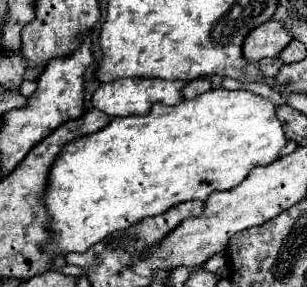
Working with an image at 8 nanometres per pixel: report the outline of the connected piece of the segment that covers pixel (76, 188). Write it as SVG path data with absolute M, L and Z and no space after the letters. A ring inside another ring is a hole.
M210 89L194 99L180 101L174 107L154 103L146 115L114 117L106 129L66 143L52 165L44 197L54 227L54 237L46 245L46 251L84 253L106 235L126 229L144 217L160 215L184 201L206 201L214 191L236 187L254 167L270 165L280 159L280 151L286 147L286 135L276 109L278 107L270 99L252 91Z

